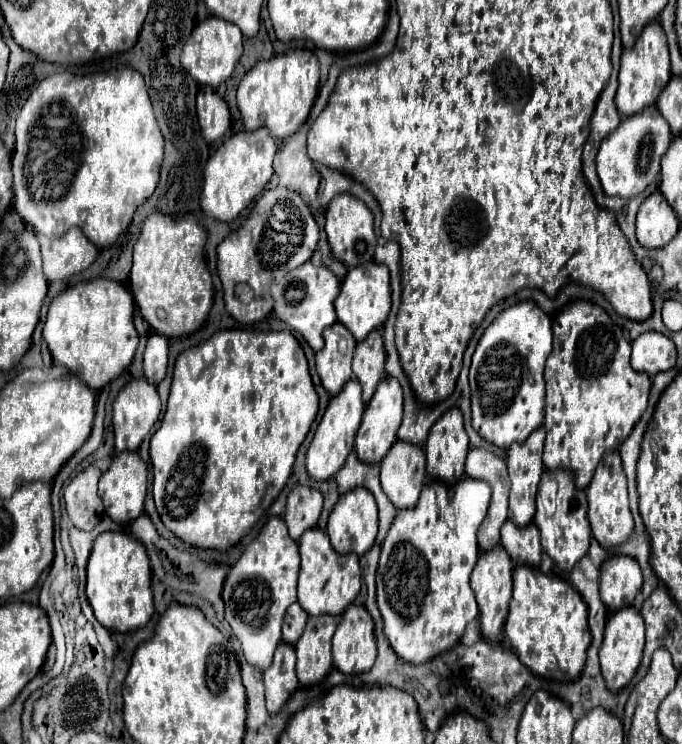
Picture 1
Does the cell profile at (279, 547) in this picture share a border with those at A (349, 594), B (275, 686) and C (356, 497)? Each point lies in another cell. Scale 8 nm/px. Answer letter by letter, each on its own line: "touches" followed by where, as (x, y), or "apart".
A: touches (299, 570)
B: touches (272, 657)
C: apart

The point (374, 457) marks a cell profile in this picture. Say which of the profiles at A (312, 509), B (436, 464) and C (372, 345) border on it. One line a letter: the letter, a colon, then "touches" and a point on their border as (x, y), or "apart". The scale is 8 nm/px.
A: apart
B: apart
C: touches (375, 390)

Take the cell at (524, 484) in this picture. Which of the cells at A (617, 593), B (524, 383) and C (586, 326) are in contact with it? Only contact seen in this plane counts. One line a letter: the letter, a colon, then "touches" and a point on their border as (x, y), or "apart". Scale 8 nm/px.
A: apart
B: touches (525, 438)
C: touches (543, 446)

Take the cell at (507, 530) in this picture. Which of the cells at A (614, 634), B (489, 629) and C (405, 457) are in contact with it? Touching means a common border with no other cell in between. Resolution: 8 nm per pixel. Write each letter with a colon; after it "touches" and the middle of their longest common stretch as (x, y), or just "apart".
A: apart
B: touches (508, 554)
C: apart

